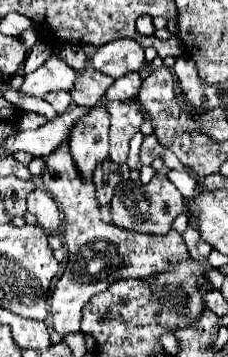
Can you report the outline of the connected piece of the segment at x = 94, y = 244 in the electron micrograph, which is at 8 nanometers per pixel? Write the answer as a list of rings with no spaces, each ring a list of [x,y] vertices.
[[[61,144],[43,160],[47,164],[47,170],[41,174],[41,180],[65,214],[65,244],[69,252],[69,262],[61,280],[57,280],[49,296],[51,328],[61,338],[65,338],[67,334],[79,330],[81,310],[93,294],[107,290],[107,286],[111,286],[111,282],[119,278],[149,278],[153,274],[159,274],[167,270],[169,262],[189,258],[189,252],[181,234],[175,230],[165,236],[155,236],[121,230],[115,224],[103,222],[99,212],[101,206],[95,200],[95,184],[93,180],[81,178],[75,160],[69,154],[69,144]]]

